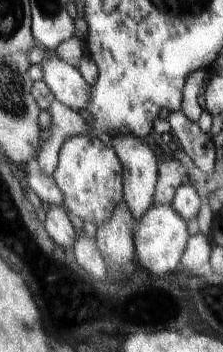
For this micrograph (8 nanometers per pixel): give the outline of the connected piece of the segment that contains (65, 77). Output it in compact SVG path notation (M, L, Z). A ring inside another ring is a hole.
M50 52L50 55L40 63L42 73L44 73L44 83L52 91L55 99L79 111L88 107L90 99L90 89L77 68L66 63L58 55Z

